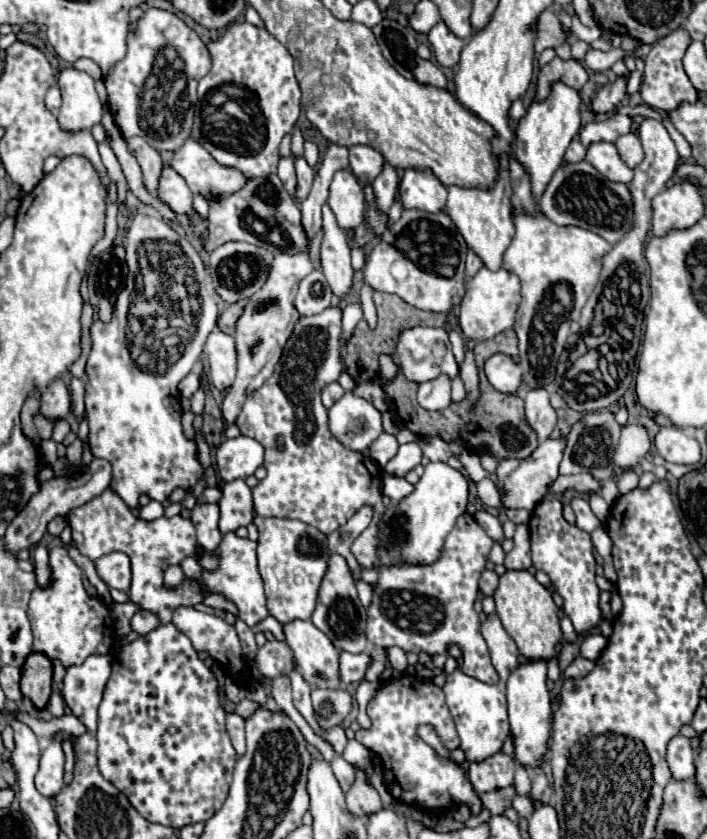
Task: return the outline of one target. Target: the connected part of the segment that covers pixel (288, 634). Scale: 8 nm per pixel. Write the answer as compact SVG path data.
M294 619L292 623L284 623L282 627L286 643L294 651L306 683L326 689L342 687L338 677L340 651L334 649L330 639L310 621Z

